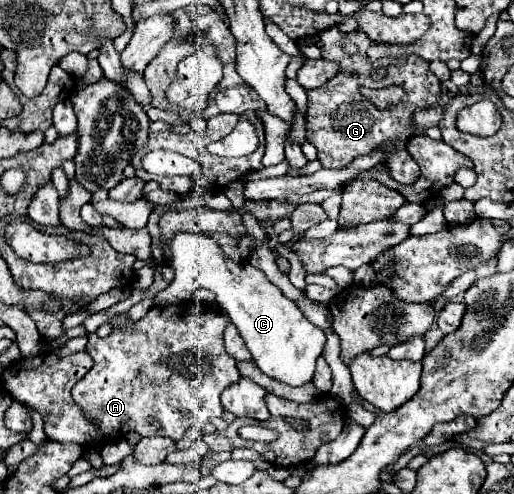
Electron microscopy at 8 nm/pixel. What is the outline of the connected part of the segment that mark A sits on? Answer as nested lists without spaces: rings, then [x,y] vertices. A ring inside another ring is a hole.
[[[182,303],[170,307],[152,307],[136,322],[135,333],[112,331],[104,339],[100,339],[96,333],[90,333],[86,353],[94,359],[94,367],[72,387],[74,403],[106,437],[138,433],[140,437],[160,435],[178,441],[192,425],[202,425],[214,417],[220,417],[224,411],[220,393],[240,379],[240,375],[236,375],[236,361],[224,351],[222,331],[226,325],[226,317],[222,317],[214,305]],[[146,417],[158,417],[162,423],[160,429],[148,425]]]

